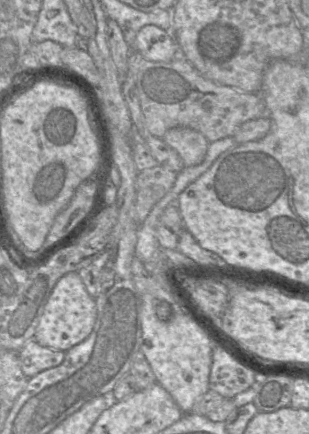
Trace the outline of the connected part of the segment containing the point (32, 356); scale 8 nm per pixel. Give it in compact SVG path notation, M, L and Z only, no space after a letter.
M30 341L17 355L22 372L31 378L44 370L59 366L65 358L65 351L53 350Z

